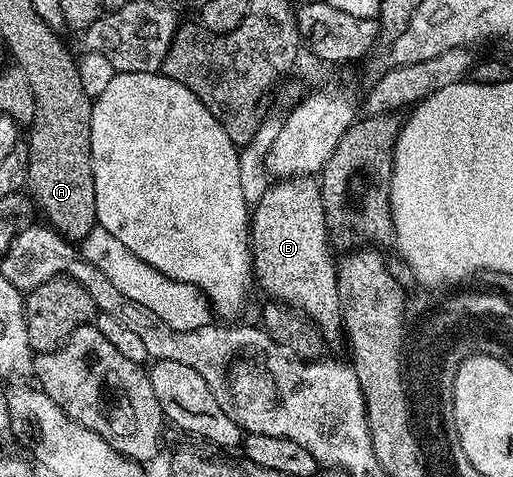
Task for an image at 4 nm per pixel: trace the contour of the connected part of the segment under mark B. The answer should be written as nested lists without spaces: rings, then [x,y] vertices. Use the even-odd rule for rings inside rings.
[[[315,177],[282,178],[265,185],[263,196],[254,204],[250,214],[250,245],[255,281],[269,299],[275,299],[304,314],[320,330],[325,343],[341,341],[344,316],[340,309],[340,289],[336,283],[338,264],[333,258],[333,247],[326,216],[322,208],[320,184]]]

